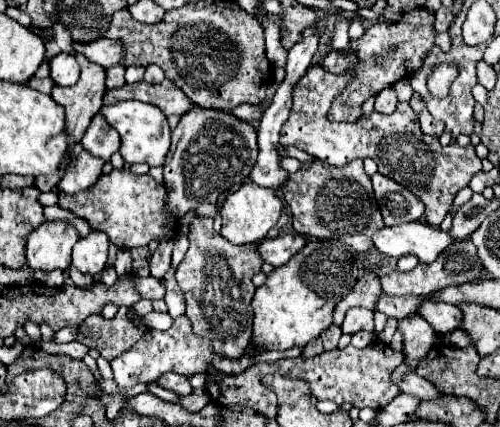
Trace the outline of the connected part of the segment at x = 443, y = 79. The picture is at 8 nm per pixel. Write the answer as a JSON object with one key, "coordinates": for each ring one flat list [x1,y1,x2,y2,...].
{"coordinates":[[441,64,433,70,431,78,429,78,429,90,435,98,444,98,449,92,451,82,455,80,455,68,451,64]]}

